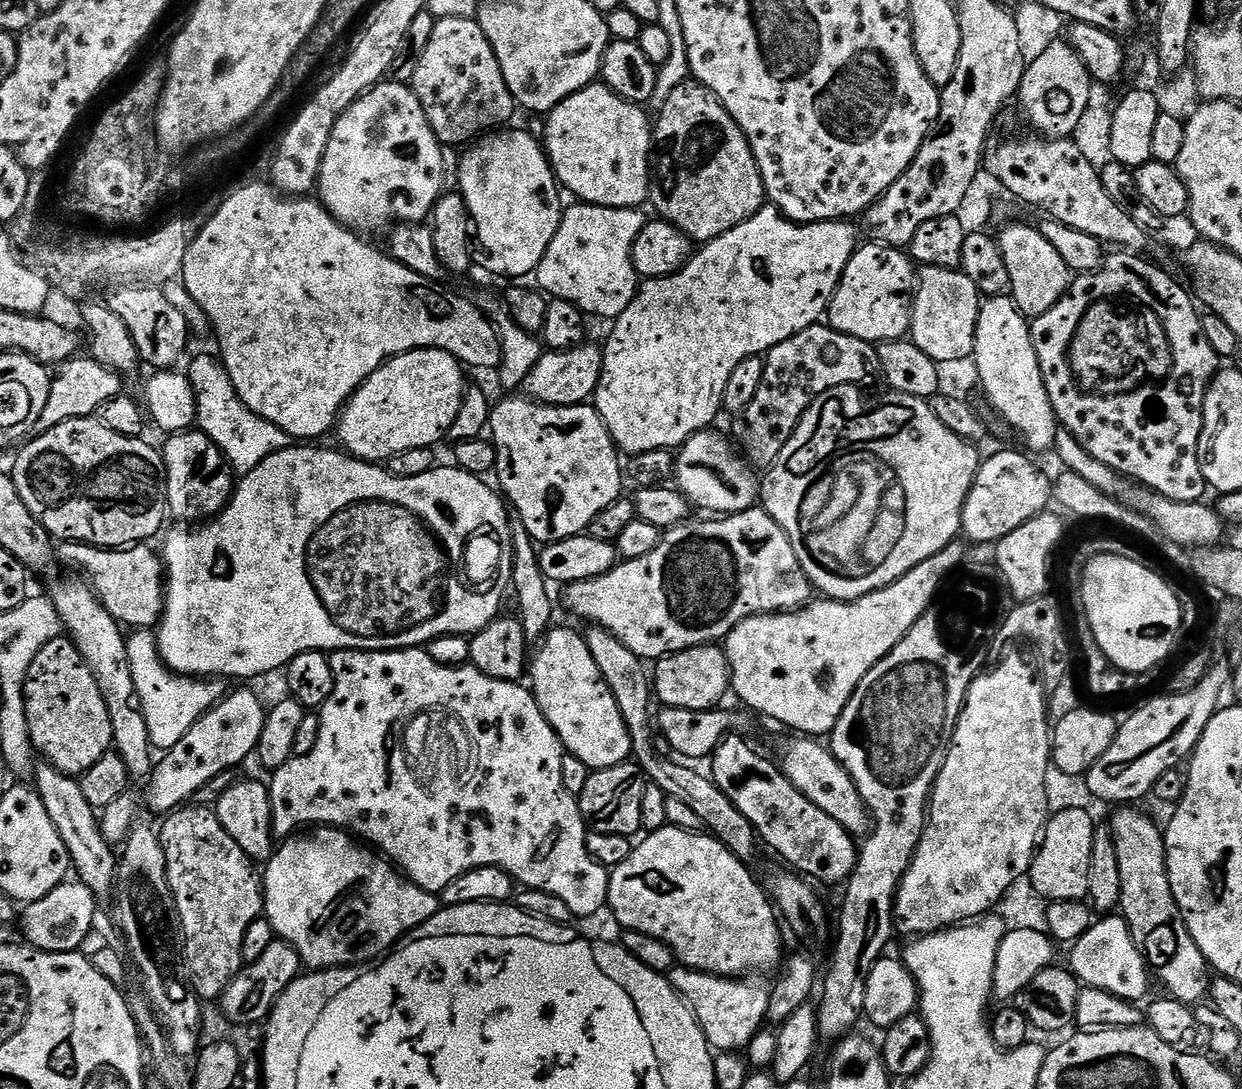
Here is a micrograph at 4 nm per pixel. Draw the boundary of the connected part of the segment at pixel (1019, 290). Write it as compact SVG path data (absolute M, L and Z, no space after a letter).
M1011 224L998 236L1002 258L1005 259L1010 295L1023 316L1035 318L1046 314L1046 310L1053 308L1063 298L1074 279L1074 273L1068 269L1066 262L1062 262L1058 250L1046 242L1039 227Z

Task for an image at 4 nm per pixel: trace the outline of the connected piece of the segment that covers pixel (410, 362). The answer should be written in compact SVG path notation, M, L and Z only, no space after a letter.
M416 348L401 356L393 356L377 372L370 374L365 384L345 404L338 421L338 433L340 432L340 440L344 443L343 451L357 460L386 462L402 450L436 446L440 439L443 441L447 437L451 423L462 406L466 389L463 371L465 369L459 360L437 348Z

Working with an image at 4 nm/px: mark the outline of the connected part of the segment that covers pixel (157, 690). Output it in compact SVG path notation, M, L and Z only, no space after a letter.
M136 630L131 635L126 640L130 670L134 678L134 690L146 718L146 730L150 730L153 749L167 750L182 742L186 730L190 730L203 712L209 712L222 699L226 688L212 678L177 676L164 665L160 649L156 647L156 637L151 631Z

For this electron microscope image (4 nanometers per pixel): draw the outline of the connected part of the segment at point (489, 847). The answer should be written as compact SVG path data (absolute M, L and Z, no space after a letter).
M423 647L399 648L389 652L356 652L353 648L346 648L333 651L330 659L334 670L334 694L330 694L330 698L318 710L320 733L314 750L305 756L293 756L271 773L268 793L272 803L273 837L288 838L309 826L331 826L347 830L353 837L375 846L413 884L433 894L443 892L450 882L462 878L462 874L470 870L494 866L506 870L513 881L525 889L562 898L562 902L570 906L573 917L596 916L600 911L605 911L610 872L586 850L588 832L580 805L577 797L570 795L566 786L562 786L562 762L566 755L564 743L550 722L546 722L538 702L523 683L490 678L482 674L482 670L471 666L442 666L434 662Z

